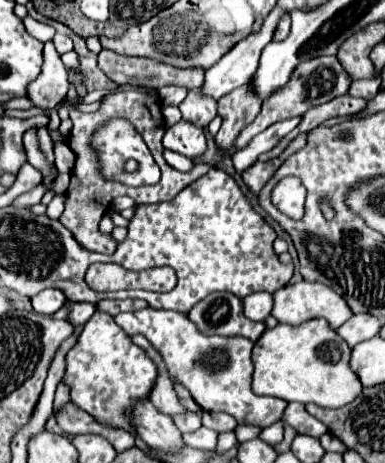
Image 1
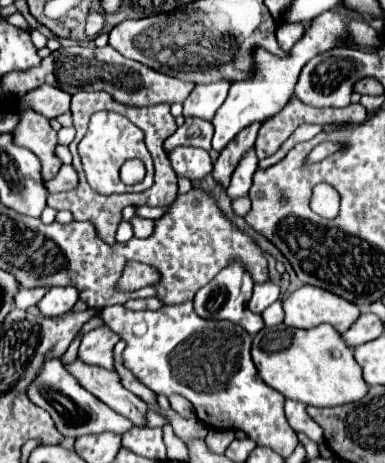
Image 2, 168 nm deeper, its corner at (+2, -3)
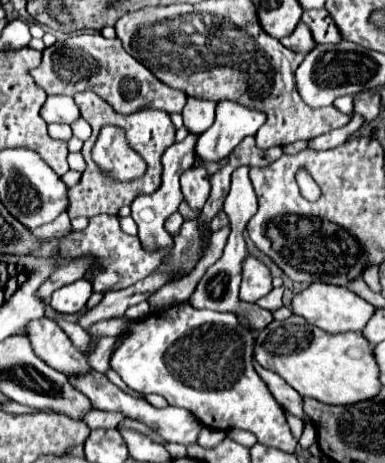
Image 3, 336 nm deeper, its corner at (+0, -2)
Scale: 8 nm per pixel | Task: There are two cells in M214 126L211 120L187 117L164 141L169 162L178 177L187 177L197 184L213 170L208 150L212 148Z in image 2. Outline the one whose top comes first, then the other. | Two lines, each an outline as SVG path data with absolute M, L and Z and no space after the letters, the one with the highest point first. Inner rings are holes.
M187 117L182 126L178 126L169 138L164 141L166 152L172 151L177 146L192 146L210 150L212 148L212 138L214 126L211 120L198 117Z
M177 146L168 152L169 162L178 177L187 177L197 184L213 170L208 150L192 146Z

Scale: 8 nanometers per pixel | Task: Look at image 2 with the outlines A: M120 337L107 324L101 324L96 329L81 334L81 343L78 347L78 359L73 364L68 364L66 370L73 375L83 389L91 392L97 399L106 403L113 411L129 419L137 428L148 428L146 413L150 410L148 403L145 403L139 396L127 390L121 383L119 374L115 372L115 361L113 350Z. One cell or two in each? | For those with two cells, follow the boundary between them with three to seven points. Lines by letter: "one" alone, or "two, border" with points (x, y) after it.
A: two, border (78, 359), (89, 365), (102, 366), (105, 369), (114, 371)

